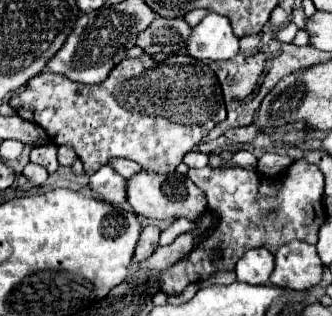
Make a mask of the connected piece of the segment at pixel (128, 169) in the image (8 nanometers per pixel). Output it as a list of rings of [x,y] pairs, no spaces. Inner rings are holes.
[[[116,160],[116,162],[110,162],[110,164],[112,164],[112,168],[118,168],[124,178],[132,178],[134,174],[138,174],[138,172],[144,170],[140,164],[136,164],[132,160]]]

